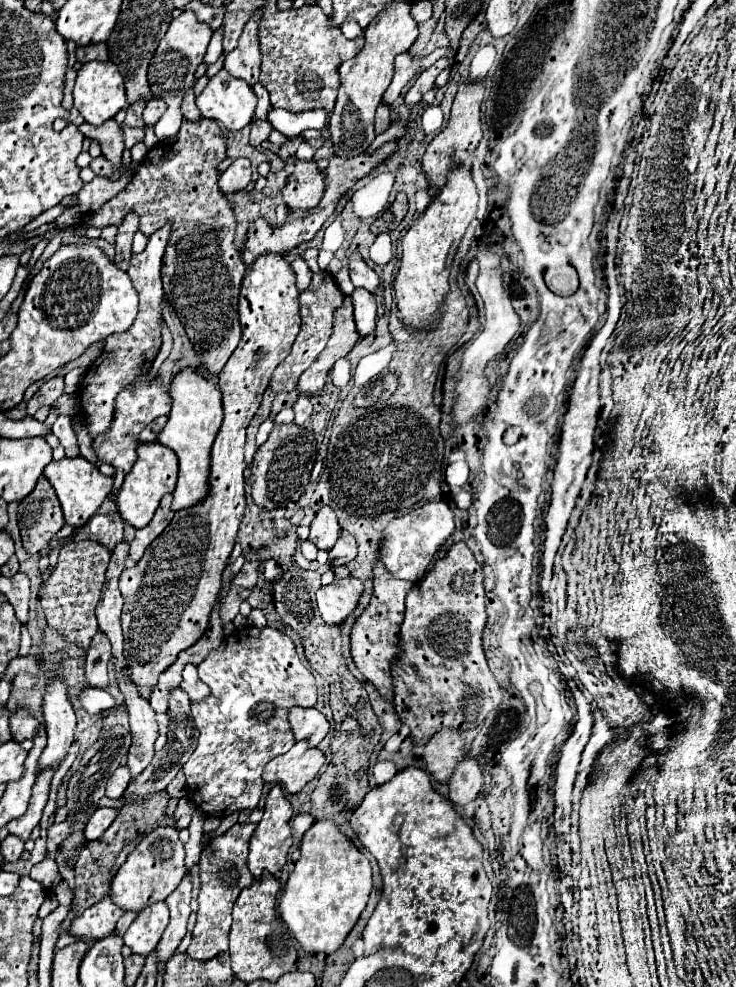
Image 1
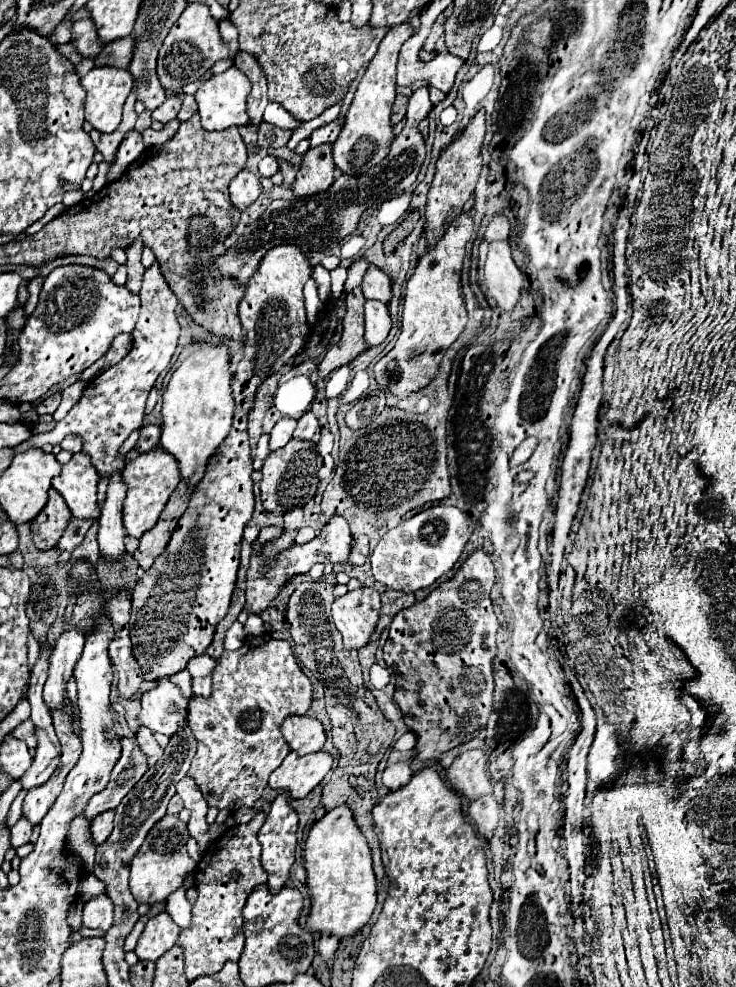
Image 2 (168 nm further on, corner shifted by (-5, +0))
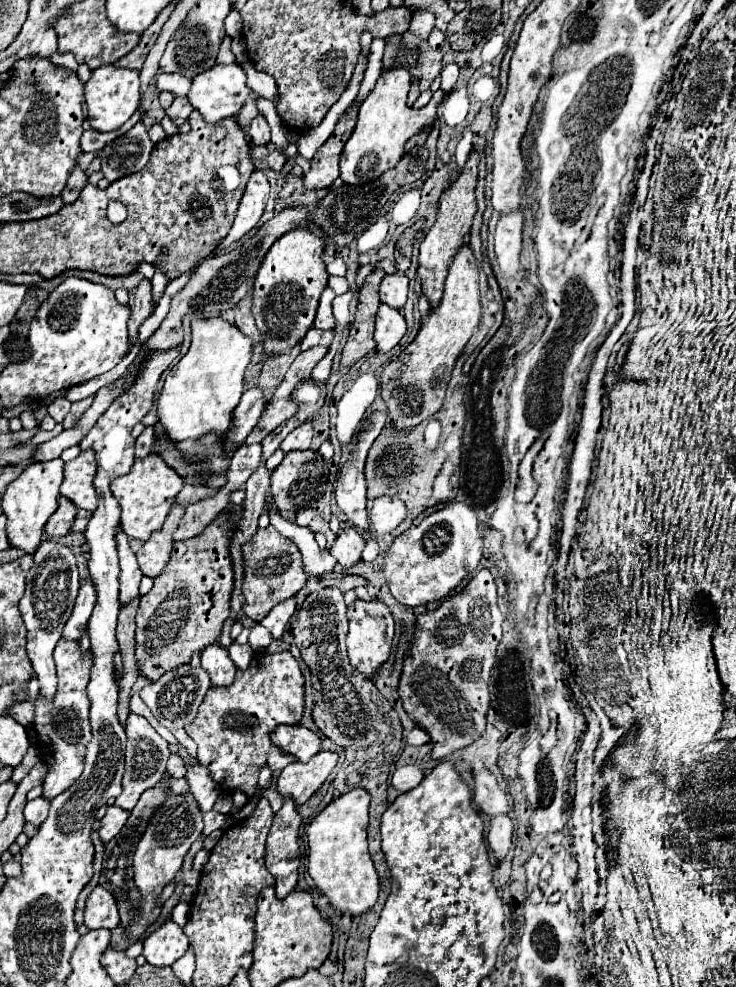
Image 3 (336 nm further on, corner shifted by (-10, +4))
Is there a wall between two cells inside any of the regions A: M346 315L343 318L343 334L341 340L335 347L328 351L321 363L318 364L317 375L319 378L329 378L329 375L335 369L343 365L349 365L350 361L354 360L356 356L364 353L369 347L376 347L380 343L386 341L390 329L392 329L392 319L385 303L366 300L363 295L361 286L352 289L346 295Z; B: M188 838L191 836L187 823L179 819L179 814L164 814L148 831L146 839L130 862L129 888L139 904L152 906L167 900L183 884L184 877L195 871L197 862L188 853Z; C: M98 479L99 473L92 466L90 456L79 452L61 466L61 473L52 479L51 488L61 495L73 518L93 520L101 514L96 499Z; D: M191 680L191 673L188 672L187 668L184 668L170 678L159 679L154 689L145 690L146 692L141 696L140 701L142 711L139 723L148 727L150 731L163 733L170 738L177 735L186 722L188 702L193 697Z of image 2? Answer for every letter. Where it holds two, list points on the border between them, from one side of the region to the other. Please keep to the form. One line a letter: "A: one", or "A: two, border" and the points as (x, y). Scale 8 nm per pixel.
A: two, border (367, 300), (364, 303), (363, 337), (369, 346)
B: one
C: one
D: two, border (168, 678), (178, 688), (188, 699)

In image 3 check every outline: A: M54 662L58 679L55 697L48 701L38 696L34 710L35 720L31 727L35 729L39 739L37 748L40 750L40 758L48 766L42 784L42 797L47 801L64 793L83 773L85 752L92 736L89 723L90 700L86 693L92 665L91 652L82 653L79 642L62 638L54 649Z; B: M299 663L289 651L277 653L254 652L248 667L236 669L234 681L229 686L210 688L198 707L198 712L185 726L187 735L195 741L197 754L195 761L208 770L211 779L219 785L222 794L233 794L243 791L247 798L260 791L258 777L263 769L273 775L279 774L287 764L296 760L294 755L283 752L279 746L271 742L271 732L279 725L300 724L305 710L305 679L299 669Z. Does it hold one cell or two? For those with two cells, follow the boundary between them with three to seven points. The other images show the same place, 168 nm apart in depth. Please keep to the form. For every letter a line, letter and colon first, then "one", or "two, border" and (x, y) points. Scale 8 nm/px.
A: one
B: one

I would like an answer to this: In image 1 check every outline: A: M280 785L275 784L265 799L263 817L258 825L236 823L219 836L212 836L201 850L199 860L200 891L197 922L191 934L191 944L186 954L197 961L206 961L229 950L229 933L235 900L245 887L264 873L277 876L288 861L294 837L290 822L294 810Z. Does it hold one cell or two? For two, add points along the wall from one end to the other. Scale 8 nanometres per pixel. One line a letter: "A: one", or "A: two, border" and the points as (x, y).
A: two, border (256, 825), (249, 839), (246, 863), (248, 870), (255, 878)

